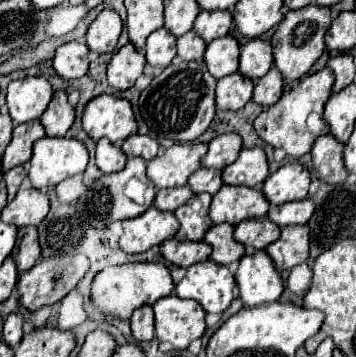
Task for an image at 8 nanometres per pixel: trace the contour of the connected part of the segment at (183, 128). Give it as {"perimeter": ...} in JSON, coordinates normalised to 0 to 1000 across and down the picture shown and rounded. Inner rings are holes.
{"perimeter":[[[489,160],[489,171],[427,221],[427,232],[393,261],[393,317],[421,356],[421,367],[438,384],[466,384],[494,401],[528,401],[556,389],[596,345],[607,294],[601,294],[601,249],[607,249],[607,221],[584,210],[584,193],[562,171],[511,171],[506,160]]]}

